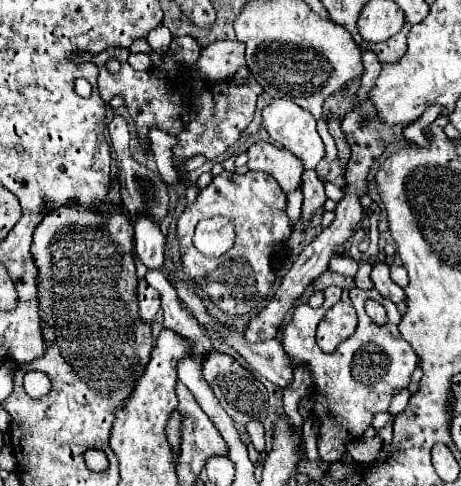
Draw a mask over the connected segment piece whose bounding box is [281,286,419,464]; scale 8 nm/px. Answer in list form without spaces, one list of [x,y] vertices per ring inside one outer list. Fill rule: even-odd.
[[[329,286],[325,292],[325,302],[321,308],[311,308],[309,304],[299,304],[293,312],[293,320],[283,328],[283,350],[291,360],[291,368],[303,366],[311,372],[313,378],[313,414],[319,420],[319,438],[317,448],[319,456],[325,462],[343,460],[347,454],[347,444],[361,438],[363,432],[373,424],[373,416],[381,410],[387,410],[391,398],[401,392],[409,382],[411,374],[417,368],[417,356],[413,348],[403,340],[397,330],[401,314],[397,306],[383,298],[375,288],[371,290],[351,290],[351,302],[357,310],[359,324],[351,338],[343,340],[333,354],[321,352],[315,342],[317,324],[323,320],[325,312],[341,300],[341,288]],[[365,300],[377,300],[387,310],[387,322],[377,326],[365,312]]]

